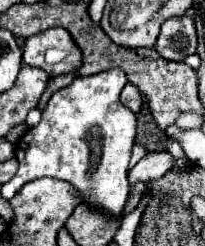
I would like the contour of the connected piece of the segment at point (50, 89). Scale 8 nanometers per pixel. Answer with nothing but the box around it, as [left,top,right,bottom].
[38,75,76,111]

